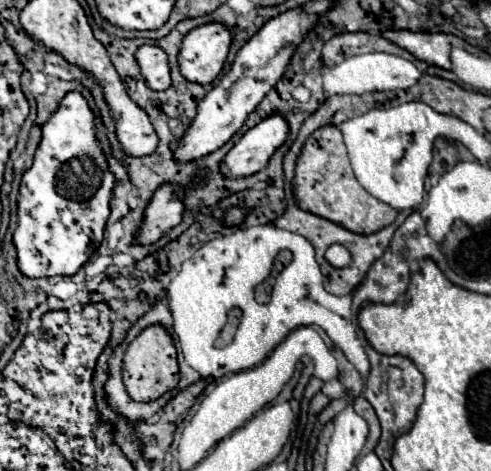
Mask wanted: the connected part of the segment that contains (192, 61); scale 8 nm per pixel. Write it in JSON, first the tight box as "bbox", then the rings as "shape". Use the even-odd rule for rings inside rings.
{"bbox":[178,22,232,82],"shape":[[[208,22],[196,26],[184,36],[178,64],[180,72],[190,82],[212,82],[228,56],[232,44],[232,32],[222,22]]]}

